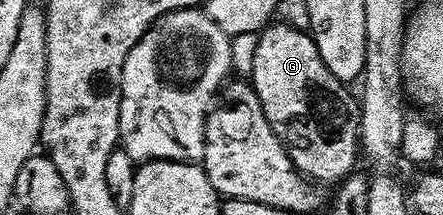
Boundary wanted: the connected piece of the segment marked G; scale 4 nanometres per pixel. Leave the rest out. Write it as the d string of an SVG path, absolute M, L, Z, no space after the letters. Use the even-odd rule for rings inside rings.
M279 21L271 22L269 25L262 28L260 34L257 36L258 44L254 47L254 60L250 63L250 76L248 76L249 82L254 88L256 97L260 101L262 106L262 112L264 117L272 125L272 129L276 132L279 139L286 144L289 153L290 160L294 162L294 167L298 171L302 172L307 179L319 184L337 185L346 178L347 175L351 174L355 170L354 162L360 159L360 142L359 142L359 100L349 91L347 84L343 80L337 79L335 75L328 69L328 65L324 65L324 61L320 57L320 53L316 49L314 39L305 30L302 31L298 27L289 27L286 23L278 23Z

